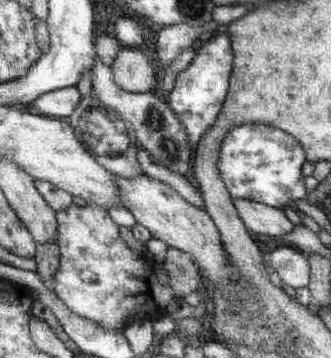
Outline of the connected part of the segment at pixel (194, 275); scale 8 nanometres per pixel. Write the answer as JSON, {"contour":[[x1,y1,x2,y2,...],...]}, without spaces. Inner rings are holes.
{"contour":[[168,247,164,265,169,277,169,286,176,298,190,295,202,284,200,270,190,254,180,251,178,248]]}

